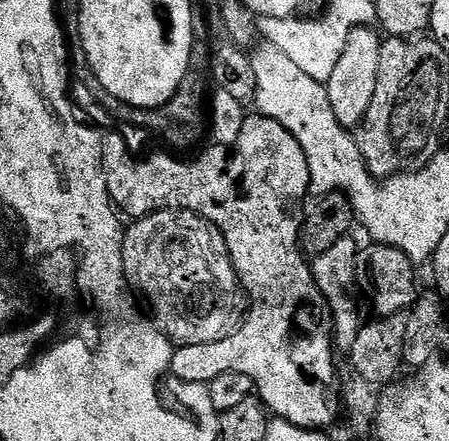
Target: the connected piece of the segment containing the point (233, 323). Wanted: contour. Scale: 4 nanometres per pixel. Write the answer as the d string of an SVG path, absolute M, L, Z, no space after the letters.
M161 209L158 213L132 220L130 224L123 235L127 282L145 305L147 300L146 308L154 324L170 339L172 346L221 343L239 330L248 311L248 298L239 284L237 271L227 250L227 241L219 228L204 217L181 209Z

